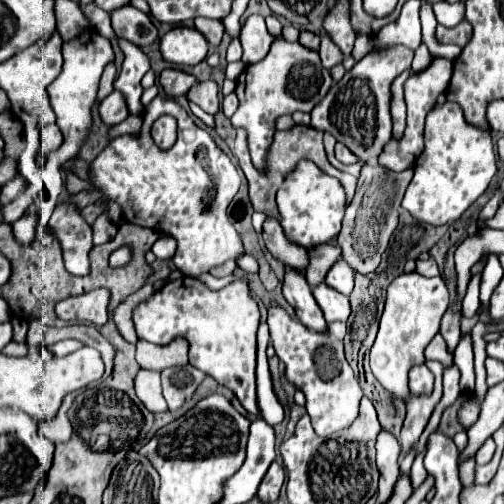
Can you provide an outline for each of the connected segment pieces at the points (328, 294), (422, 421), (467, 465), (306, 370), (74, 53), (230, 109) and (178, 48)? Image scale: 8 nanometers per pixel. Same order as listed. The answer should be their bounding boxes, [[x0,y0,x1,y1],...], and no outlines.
[[312,283,350,323],[400,361,444,453],[460,457,476,487],[268,303,362,437],[46,27,114,173],[222,91,238,117],[160,27,208,65]]

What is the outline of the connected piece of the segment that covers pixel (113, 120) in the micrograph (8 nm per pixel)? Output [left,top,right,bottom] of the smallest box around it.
[100,91,128,125]

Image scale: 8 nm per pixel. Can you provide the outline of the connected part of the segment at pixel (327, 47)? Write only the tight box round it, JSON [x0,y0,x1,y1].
[318,35,344,69]

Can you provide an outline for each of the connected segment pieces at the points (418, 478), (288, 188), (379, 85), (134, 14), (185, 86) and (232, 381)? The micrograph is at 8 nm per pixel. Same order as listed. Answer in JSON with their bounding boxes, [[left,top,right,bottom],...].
[[410,447,426,489],[276,161,344,247],[312,47,414,161],[110,5,158,47],[159,68,196,97],[134,277,260,417]]

